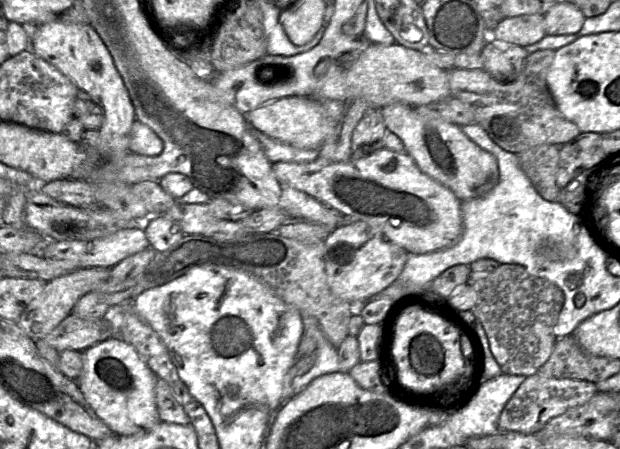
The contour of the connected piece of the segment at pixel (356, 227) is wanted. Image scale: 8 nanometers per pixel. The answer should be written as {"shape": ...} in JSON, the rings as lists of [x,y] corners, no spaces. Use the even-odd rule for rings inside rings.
{"shape":[[[355,220],[336,227],[324,240],[324,265],[329,287],[337,297],[364,302],[392,284],[401,274],[408,251],[387,240],[368,223]]]}

